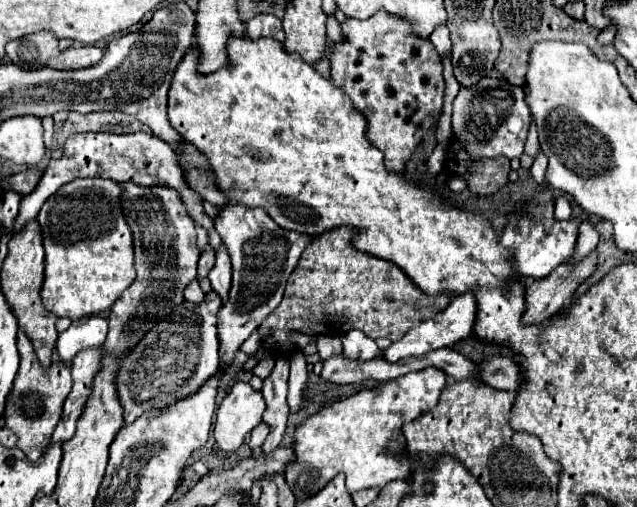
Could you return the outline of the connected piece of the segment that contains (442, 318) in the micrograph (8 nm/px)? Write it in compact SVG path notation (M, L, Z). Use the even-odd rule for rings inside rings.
M475 289L465 291L461 295L455 295L449 303L449 307L441 313L437 313L433 319L421 323L419 327L413 327L401 341L393 343L389 349L383 351L383 357L387 361L399 361L403 357L419 357L429 351L441 349L441 347L451 347L459 343L461 339L467 339L473 335L475 329L475 319L477 319L477 301L475 301Z

